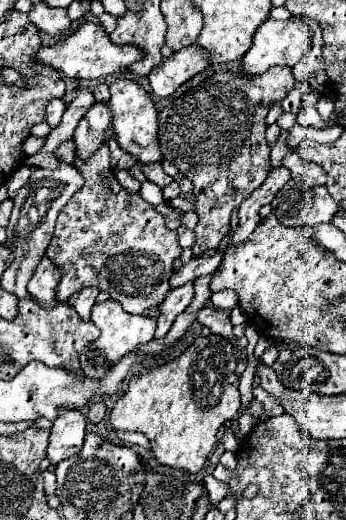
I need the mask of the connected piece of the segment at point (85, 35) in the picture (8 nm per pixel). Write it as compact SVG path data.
M82 22L80 28L72 36L68 36L66 40L56 42L54 46L40 48L32 56L32 60L34 62L40 62L44 66L50 66L54 70L60 70L68 78L84 78L84 80L90 80L90 78L104 78L108 74L122 72L124 68L128 68L128 64L134 64L134 60L140 60L140 50L138 48L132 48L132 44L126 44L126 46L112 44L110 38L104 34L104 30L102 30L100 24Z

